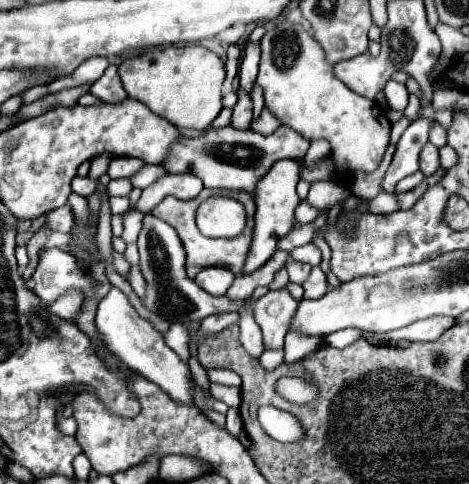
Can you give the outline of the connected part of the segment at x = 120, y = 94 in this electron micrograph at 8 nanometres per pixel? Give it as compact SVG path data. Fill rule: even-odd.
M115 63L109 65L107 71L103 73L103 77L91 85L89 93L93 93L97 99L107 101L107 103L119 103L119 101L123 101L127 97L125 89L121 85L121 79L119 79Z

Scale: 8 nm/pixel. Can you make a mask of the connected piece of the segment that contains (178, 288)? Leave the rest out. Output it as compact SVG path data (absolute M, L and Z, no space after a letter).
M151 213L143 219L143 229L139 233L139 267L147 281L147 293L143 299L143 305L147 311L159 315L161 319L169 323L189 323L189 321L201 321L213 313L225 313L225 311L239 311L243 301L229 301L227 297L213 297L207 291L203 291L193 279L185 273L185 249L177 235L177 231L153 217Z

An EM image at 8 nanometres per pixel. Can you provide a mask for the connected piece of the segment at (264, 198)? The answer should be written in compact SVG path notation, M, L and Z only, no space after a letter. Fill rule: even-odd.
M281 159L277 161L269 173L259 179L255 187L255 229L253 229L253 241L247 255L247 261L239 275L251 275L259 267L263 267L273 253L277 251L279 239L283 239L295 225L295 207L299 205L299 197L295 191L295 185L299 183L299 163L293 159Z

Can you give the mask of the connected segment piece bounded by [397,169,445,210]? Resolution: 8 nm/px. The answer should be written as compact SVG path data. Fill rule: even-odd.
M439 169L435 174L425 177L424 180L411 191L400 193L397 195L400 209L410 209L419 198L427 191L430 186L433 186L439 179L441 174L445 174L445 170Z

